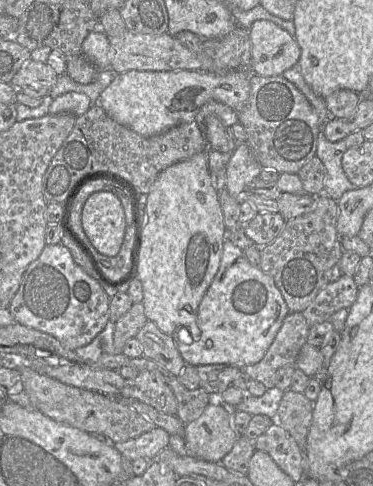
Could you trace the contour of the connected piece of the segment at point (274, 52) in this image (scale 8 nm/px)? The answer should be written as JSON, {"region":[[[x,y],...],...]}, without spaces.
{"region":[[[257,20],[249,29],[251,38],[250,73],[281,76],[298,64],[300,47],[287,31],[268,20]]]}

